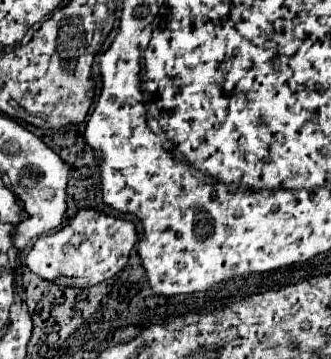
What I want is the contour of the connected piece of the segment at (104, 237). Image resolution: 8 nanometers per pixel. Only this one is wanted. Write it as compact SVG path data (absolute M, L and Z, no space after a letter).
M79 210L63 230L51 236L41 236L27 254L25 264L37 276L59 286L89 288L115 276L127 264L129 252L135 242L137 232L131 220L109 218L95 210Z

